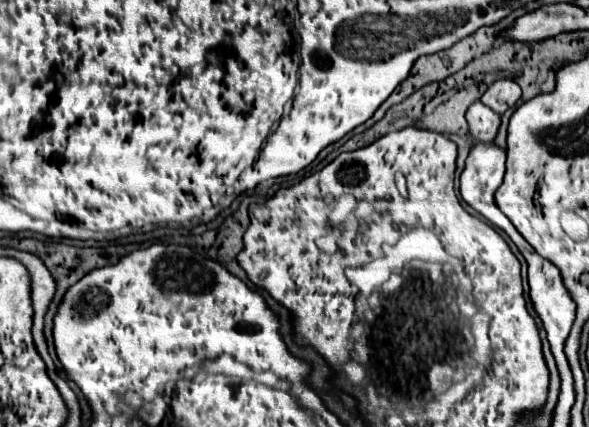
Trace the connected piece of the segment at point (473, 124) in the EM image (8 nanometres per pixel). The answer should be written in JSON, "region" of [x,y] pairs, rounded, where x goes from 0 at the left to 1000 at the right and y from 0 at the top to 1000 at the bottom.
{"region":[[[805,239],[791,262],[791,281],[798,290],[798,314],[812,333],[825,333],[825,337],[839,333],[849,300],[849,272],[842,262],[835,262],[829,248],[815,239]]]}

